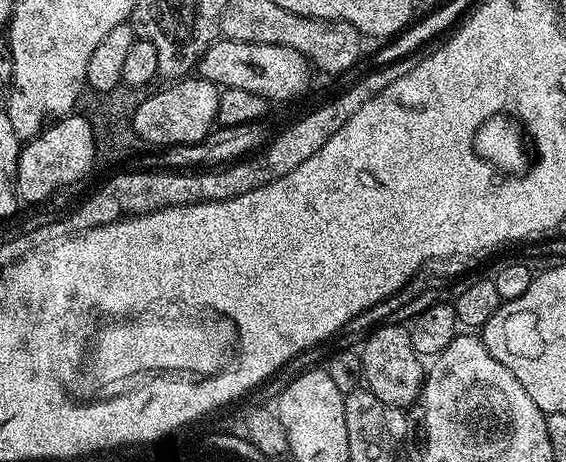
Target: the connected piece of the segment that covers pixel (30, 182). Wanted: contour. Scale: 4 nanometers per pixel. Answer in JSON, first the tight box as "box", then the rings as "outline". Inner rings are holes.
{"box":[16,113,97,203],"outline":[[[73,113],[57,118],[51,125],[45,126],[44,130],[34,138],[27,140],[20,148],[20,155],[16,159],[16,194],[21,200],[28,203],[40,203],[43,199],[51,197],[55,191],[76,183],[88,170],[92,163],[97,162],[94,133],[90,129],[90,121],[86,121],[79,113]]]}

